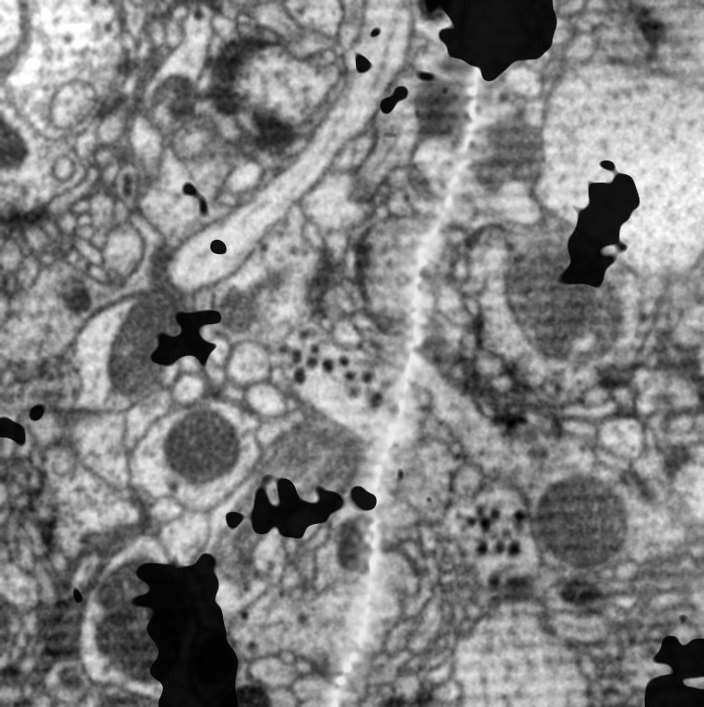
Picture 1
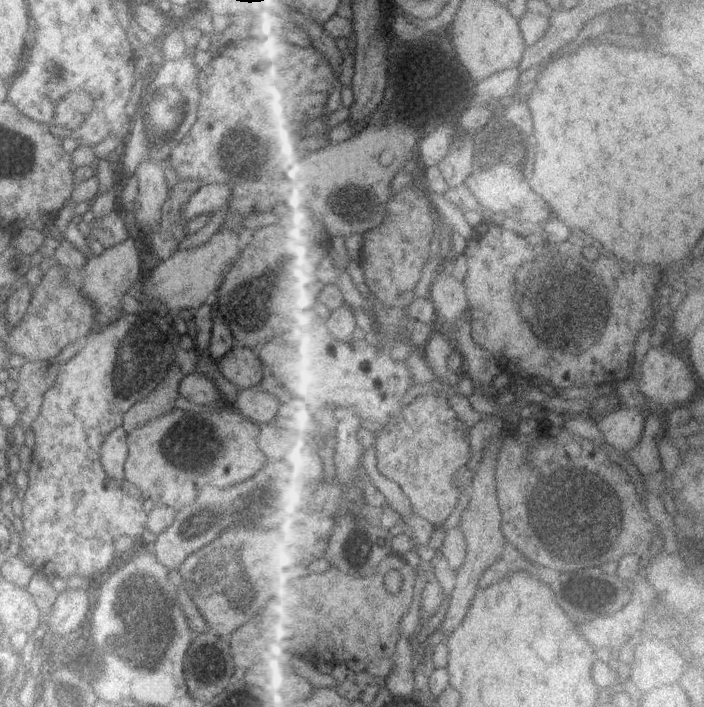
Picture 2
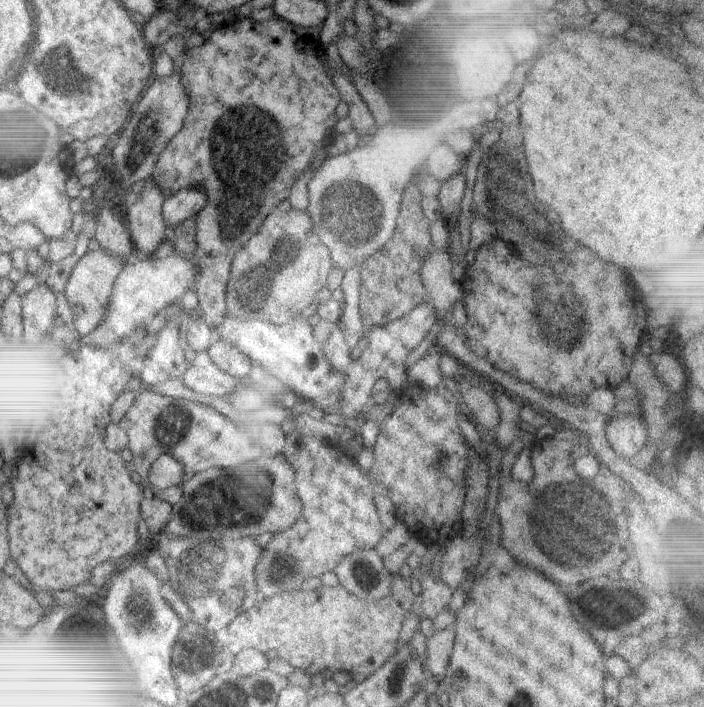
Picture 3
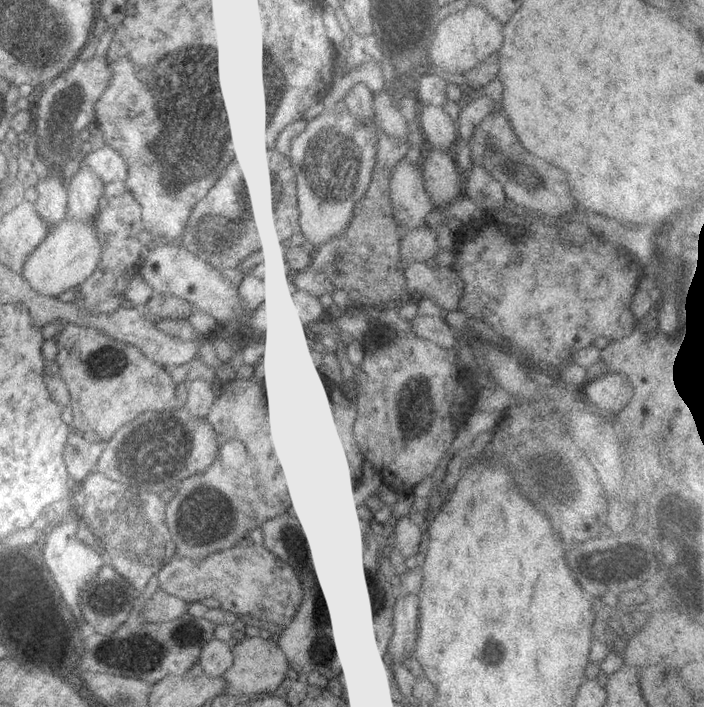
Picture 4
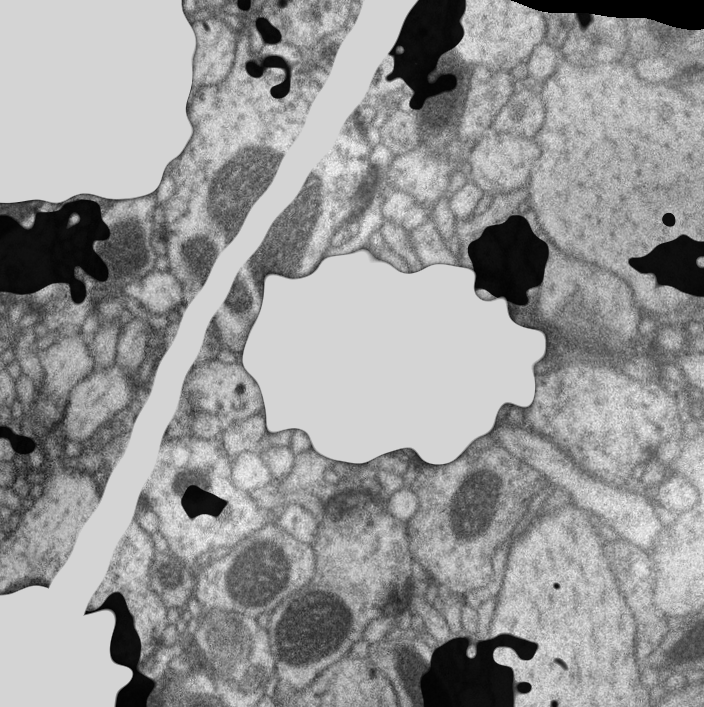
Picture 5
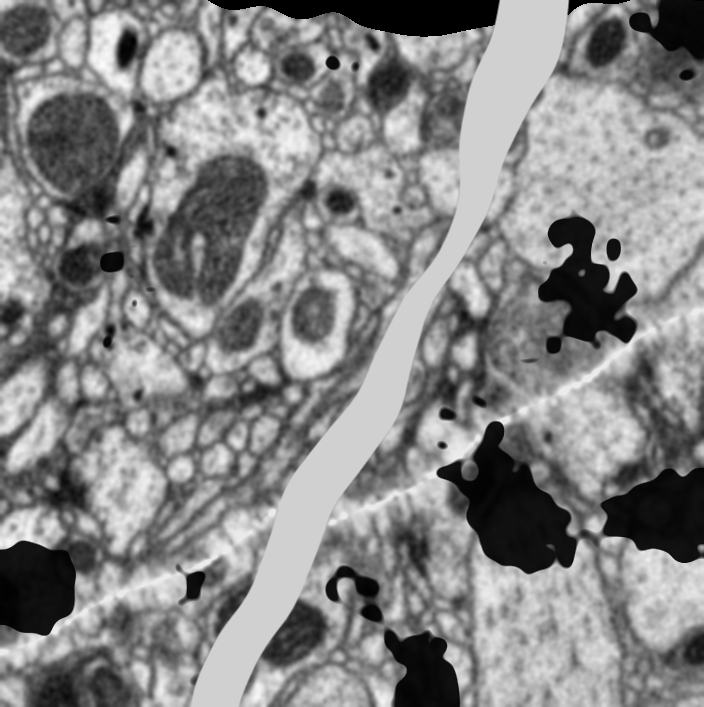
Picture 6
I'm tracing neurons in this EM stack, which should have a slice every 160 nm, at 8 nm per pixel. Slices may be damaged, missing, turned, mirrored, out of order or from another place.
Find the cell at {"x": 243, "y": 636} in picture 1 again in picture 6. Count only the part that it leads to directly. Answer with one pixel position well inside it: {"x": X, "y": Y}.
{"x": 333, "y": 700}

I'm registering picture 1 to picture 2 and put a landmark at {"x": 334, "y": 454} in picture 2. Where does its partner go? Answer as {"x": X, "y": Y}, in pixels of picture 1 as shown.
{"x": 334, "y": 472}

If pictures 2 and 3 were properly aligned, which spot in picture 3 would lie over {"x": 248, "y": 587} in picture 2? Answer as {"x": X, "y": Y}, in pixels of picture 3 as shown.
{"x": 247, "y": 576}

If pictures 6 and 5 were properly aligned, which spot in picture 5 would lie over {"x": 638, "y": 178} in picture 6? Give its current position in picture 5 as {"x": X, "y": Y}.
{"x": 660, "y": 152}

